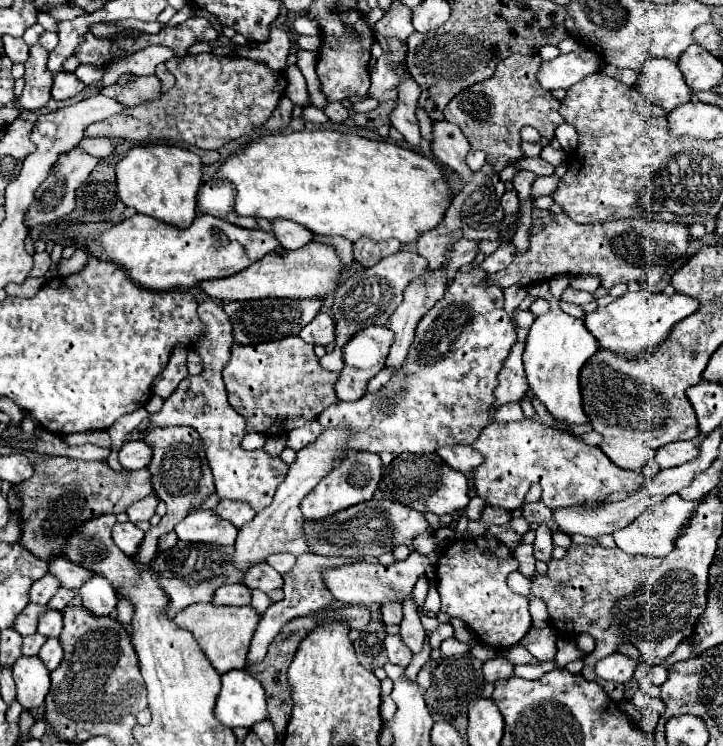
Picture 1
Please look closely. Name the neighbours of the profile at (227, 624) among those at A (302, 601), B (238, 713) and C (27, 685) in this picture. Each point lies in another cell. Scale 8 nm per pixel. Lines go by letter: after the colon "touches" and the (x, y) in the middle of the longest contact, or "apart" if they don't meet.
A: touches (251, 639)
B: touches (231, 670)
C: apart

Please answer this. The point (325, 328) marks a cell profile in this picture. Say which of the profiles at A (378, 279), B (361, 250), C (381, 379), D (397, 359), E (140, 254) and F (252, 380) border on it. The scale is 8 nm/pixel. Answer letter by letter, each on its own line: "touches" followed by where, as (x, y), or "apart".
A: touches (334, 326)
B: apart
C: apart
D: apart
E: apart
F: touches (305, 340)

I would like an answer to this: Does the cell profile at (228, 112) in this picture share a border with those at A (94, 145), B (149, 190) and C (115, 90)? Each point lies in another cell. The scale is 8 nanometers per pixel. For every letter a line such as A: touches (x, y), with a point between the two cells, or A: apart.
A: touches (100, 136)
B: touches (157, 142)
C: touches (146, 101)

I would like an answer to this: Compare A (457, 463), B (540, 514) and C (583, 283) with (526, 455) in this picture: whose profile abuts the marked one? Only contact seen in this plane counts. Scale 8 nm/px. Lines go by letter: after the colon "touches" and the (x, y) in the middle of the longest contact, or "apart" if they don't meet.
A: touches (479, 454)
B: touches (545, 505)
C: apart

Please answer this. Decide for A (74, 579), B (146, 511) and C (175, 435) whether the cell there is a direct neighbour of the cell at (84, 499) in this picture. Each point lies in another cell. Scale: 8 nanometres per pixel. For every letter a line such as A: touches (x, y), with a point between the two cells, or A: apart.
A: touches (56, 558)
B: touches (137, 500)
C: touches (150, 479)

